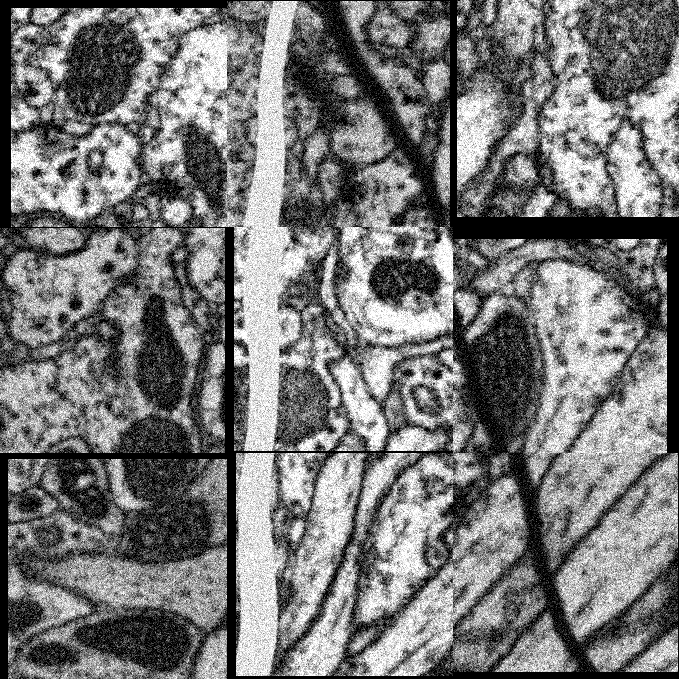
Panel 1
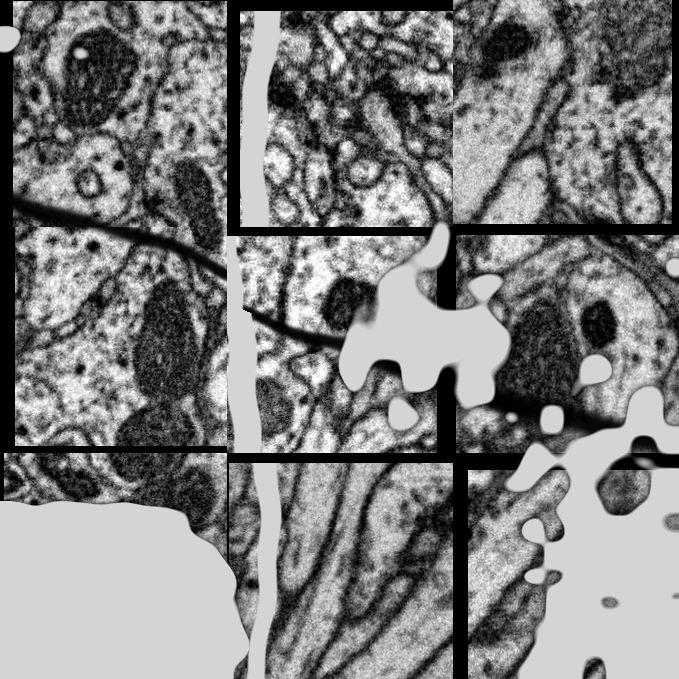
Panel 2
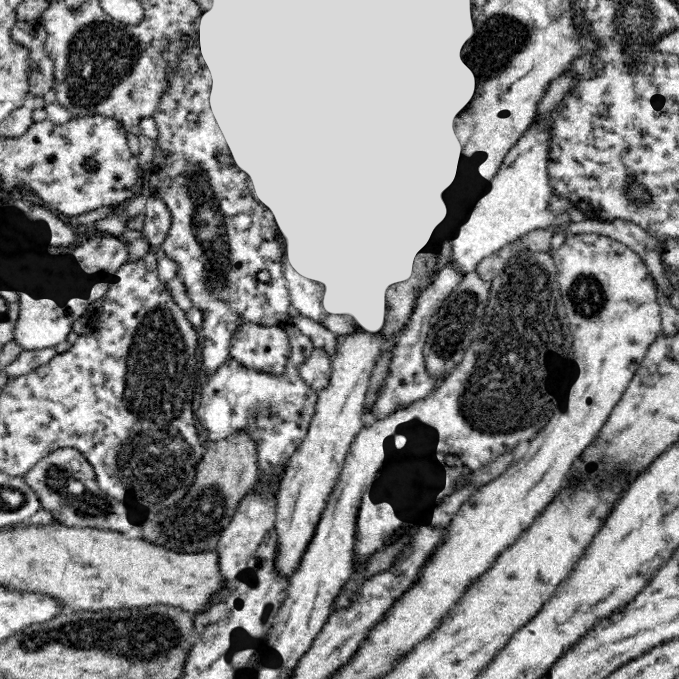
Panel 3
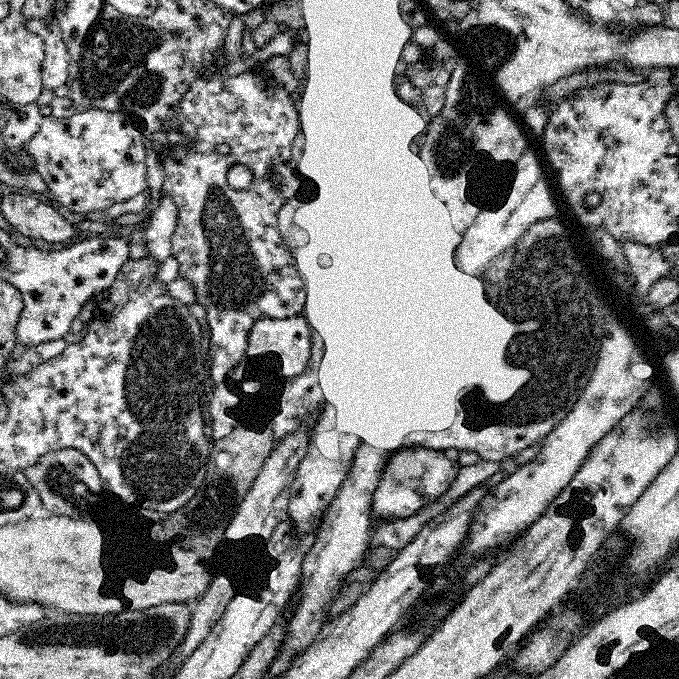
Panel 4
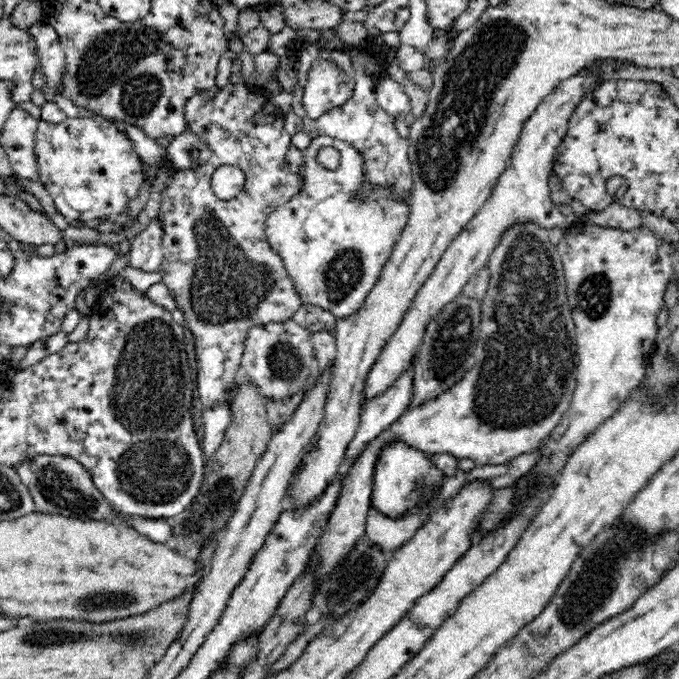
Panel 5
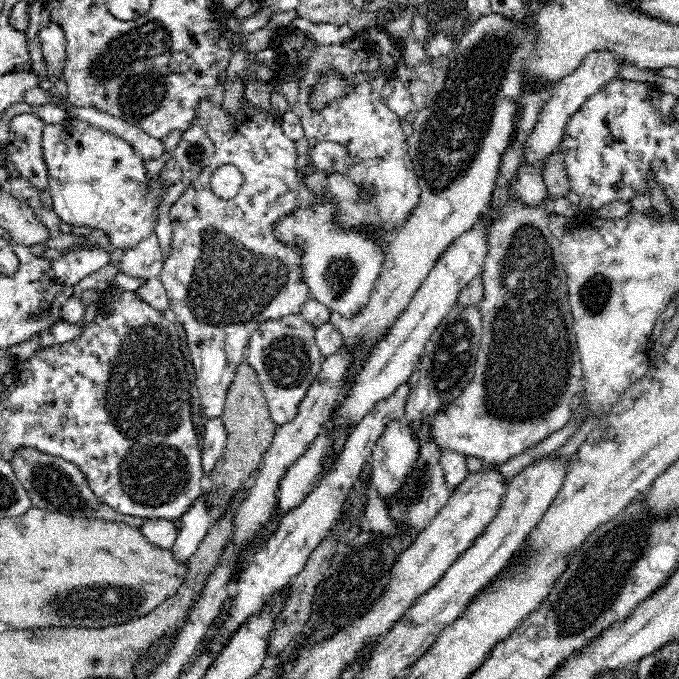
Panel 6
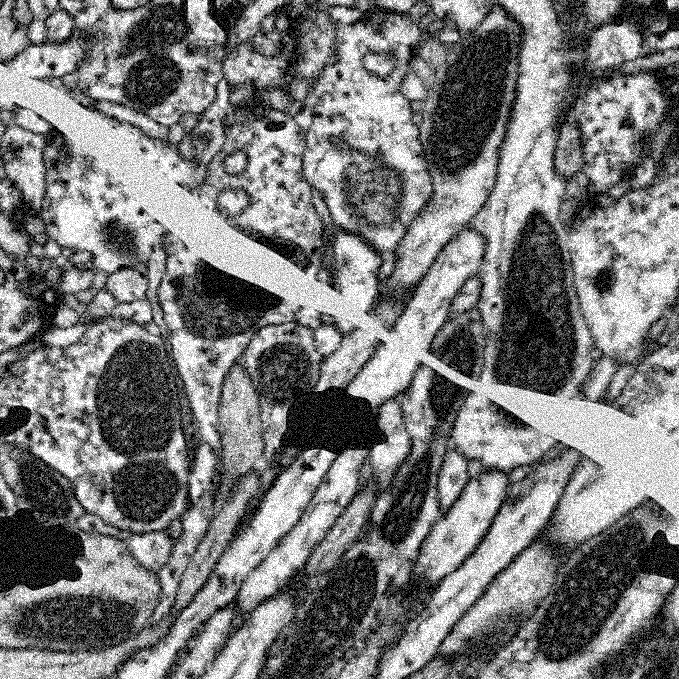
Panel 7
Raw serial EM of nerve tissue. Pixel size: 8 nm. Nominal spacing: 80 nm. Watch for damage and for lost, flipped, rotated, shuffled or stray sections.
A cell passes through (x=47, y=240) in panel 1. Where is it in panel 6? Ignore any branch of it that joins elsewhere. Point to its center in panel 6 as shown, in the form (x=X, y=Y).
(x=21, y=221)

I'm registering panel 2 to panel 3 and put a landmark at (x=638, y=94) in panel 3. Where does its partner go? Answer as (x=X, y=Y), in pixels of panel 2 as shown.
(x=645, y=99)

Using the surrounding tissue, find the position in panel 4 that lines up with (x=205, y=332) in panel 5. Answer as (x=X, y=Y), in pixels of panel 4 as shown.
(x=216, y=326)

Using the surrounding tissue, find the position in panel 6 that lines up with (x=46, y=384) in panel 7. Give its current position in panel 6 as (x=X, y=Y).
(x=53, y=373)

